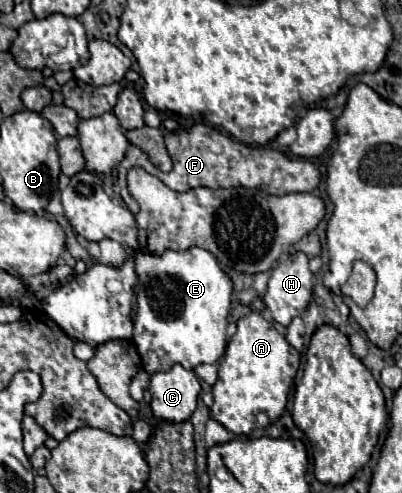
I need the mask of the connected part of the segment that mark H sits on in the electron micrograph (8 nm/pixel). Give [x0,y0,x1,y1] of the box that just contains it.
[262,252,312,326]

